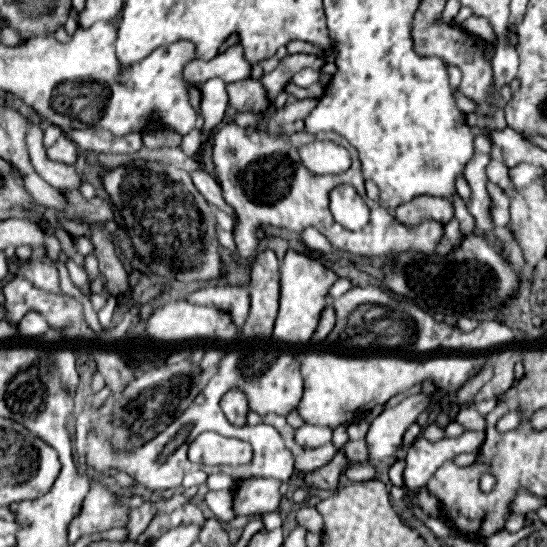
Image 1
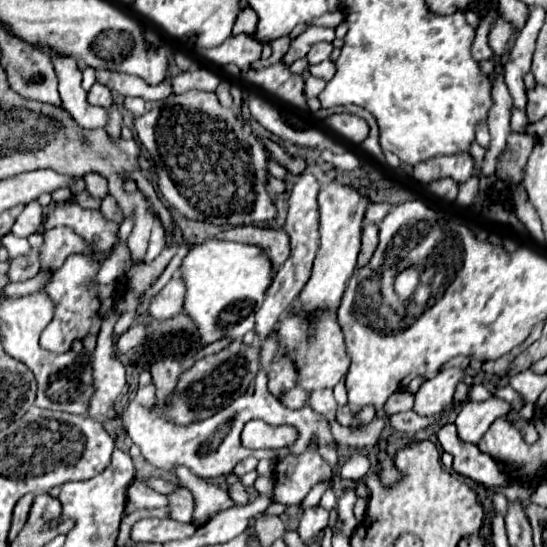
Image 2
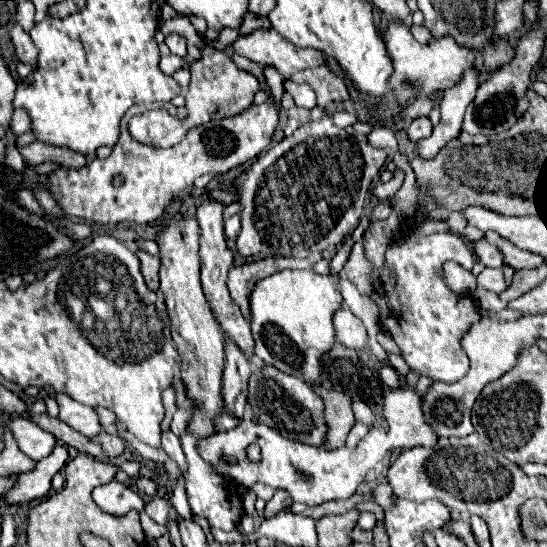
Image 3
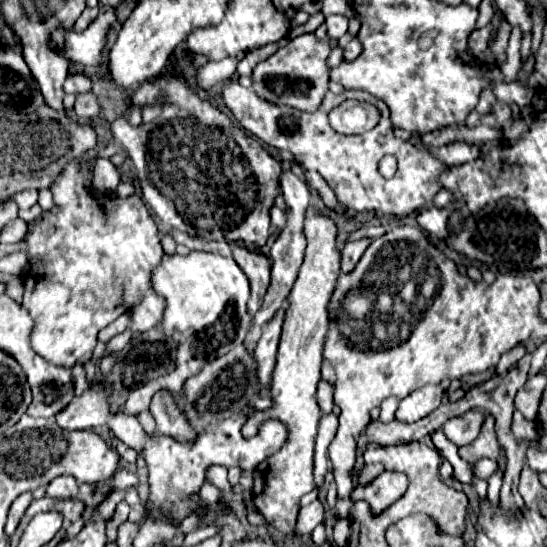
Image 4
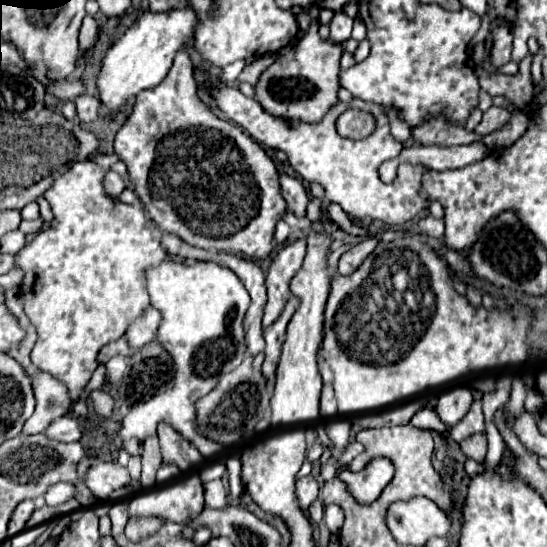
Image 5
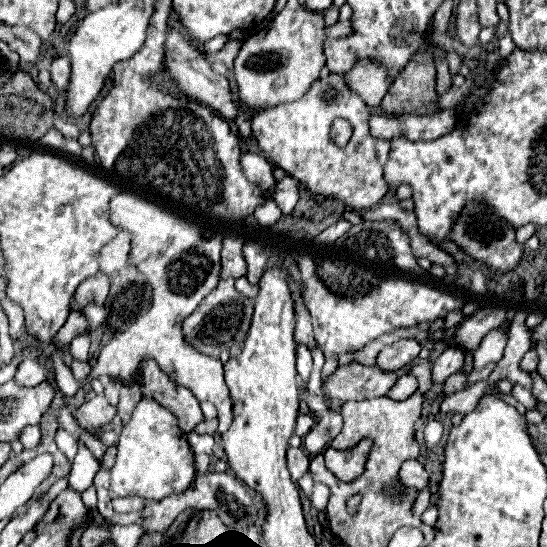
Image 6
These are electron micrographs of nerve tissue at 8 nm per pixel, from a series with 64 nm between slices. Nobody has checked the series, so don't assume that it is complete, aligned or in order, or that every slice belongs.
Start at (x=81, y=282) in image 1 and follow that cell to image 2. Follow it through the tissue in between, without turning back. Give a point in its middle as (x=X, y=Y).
(x=111, y=211)

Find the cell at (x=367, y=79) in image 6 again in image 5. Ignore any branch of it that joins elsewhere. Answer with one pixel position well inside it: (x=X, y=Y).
(x=401, y=132)

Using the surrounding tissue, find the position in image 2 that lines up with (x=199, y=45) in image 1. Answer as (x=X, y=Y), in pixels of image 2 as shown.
(x=214, y=30)

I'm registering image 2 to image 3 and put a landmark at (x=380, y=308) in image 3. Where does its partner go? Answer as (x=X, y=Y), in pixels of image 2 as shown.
(x=129, y=279)

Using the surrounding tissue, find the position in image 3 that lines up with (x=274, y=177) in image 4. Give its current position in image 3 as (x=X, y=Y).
(x=233, y=193)

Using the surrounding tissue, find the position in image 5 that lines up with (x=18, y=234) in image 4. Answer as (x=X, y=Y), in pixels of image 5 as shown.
(x=22, y=246)

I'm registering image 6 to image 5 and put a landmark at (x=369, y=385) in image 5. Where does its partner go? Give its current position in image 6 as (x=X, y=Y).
(x=348, y=319)

